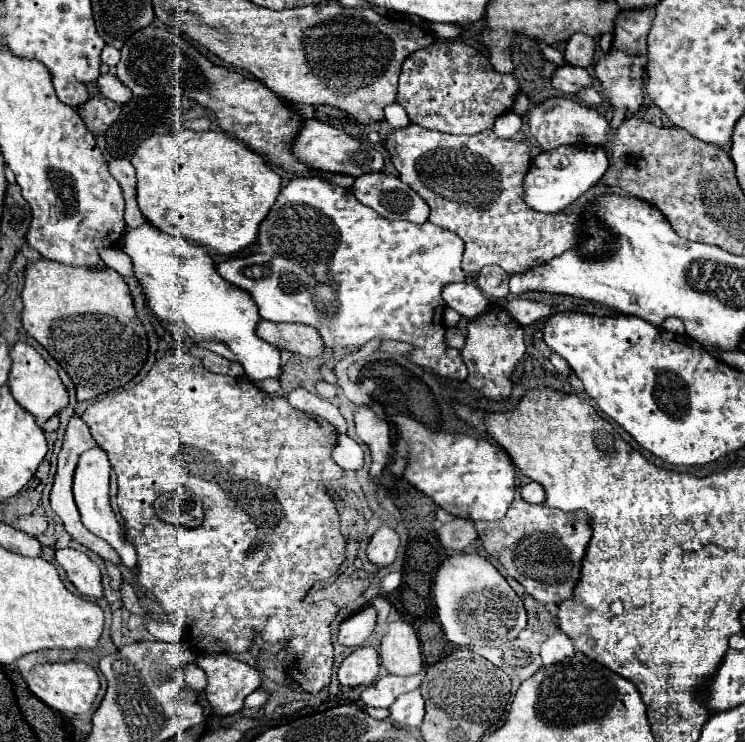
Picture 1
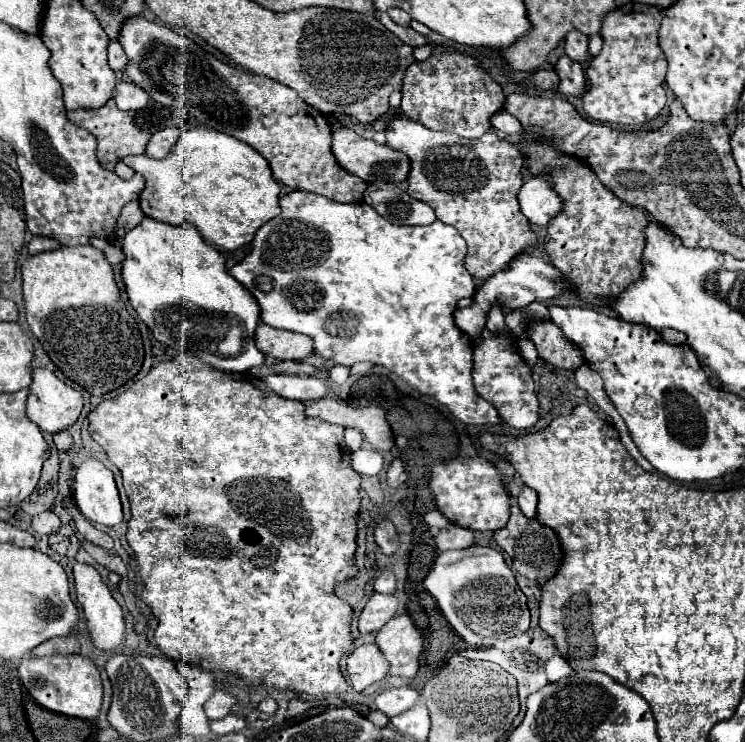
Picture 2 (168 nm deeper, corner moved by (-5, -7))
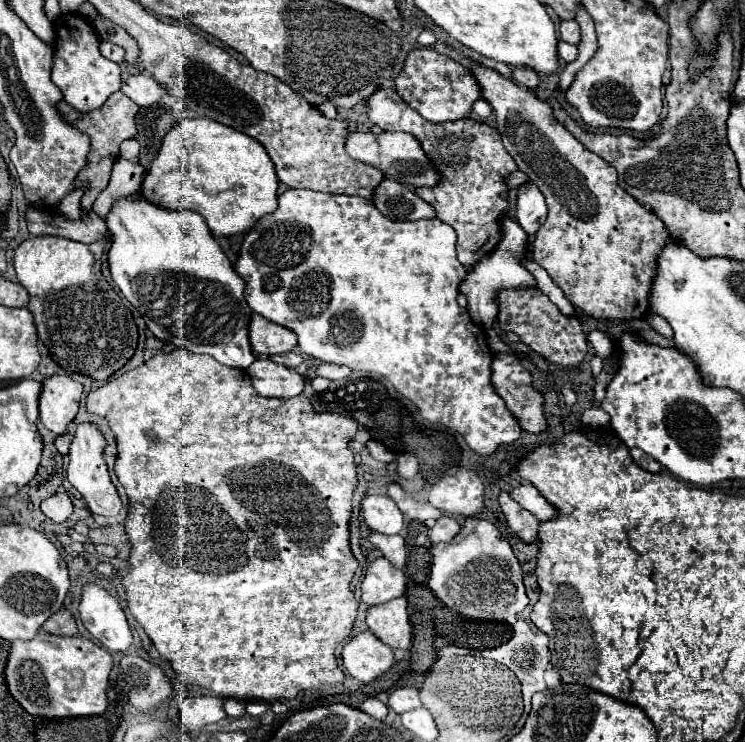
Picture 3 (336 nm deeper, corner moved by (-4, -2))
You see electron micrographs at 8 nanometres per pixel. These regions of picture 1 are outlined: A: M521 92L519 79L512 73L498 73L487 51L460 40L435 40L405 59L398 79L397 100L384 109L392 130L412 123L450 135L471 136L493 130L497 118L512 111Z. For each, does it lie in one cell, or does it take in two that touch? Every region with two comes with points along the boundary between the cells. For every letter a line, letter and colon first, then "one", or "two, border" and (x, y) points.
A: two, border (396, 101), (405, 112), (412, 122)

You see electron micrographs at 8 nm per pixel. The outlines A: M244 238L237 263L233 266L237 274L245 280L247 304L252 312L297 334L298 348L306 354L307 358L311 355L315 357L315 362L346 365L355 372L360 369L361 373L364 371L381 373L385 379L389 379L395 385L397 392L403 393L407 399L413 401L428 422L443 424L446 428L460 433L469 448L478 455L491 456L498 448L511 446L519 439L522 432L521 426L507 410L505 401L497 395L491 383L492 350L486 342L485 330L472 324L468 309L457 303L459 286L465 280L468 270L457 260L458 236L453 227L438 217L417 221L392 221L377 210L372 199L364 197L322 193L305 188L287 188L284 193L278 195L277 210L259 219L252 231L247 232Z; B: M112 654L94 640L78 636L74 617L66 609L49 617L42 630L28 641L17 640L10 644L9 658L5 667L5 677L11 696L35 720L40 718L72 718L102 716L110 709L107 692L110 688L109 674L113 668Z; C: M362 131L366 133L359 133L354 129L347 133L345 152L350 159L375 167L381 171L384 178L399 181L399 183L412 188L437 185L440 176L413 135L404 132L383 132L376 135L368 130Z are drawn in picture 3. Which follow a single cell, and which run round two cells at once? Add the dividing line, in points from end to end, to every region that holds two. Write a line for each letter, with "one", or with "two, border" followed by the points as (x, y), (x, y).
A: one
B: two, border (42, 630), (46, 633), (60, 636), (77, 636)
C: one

